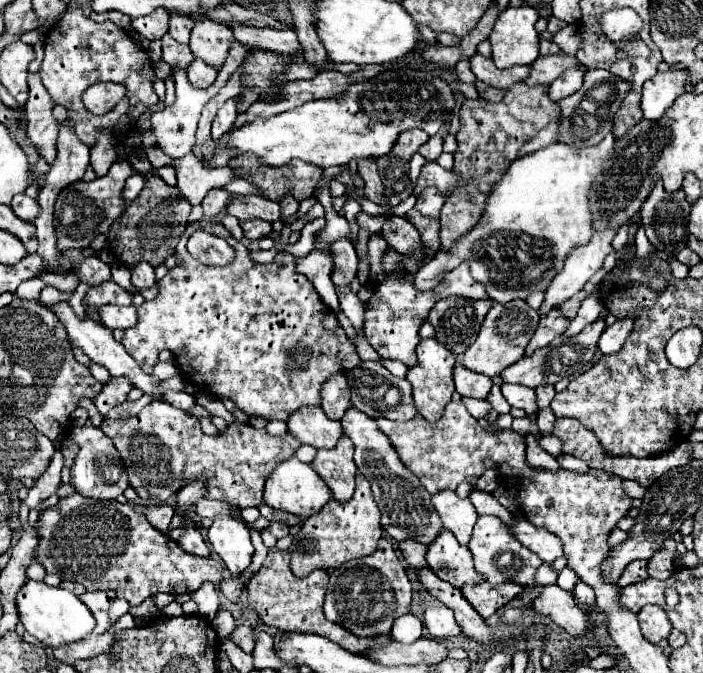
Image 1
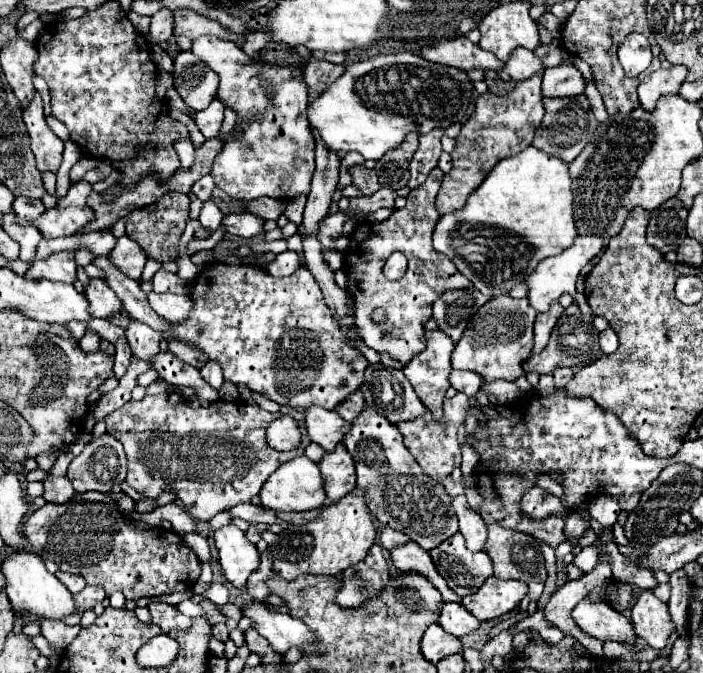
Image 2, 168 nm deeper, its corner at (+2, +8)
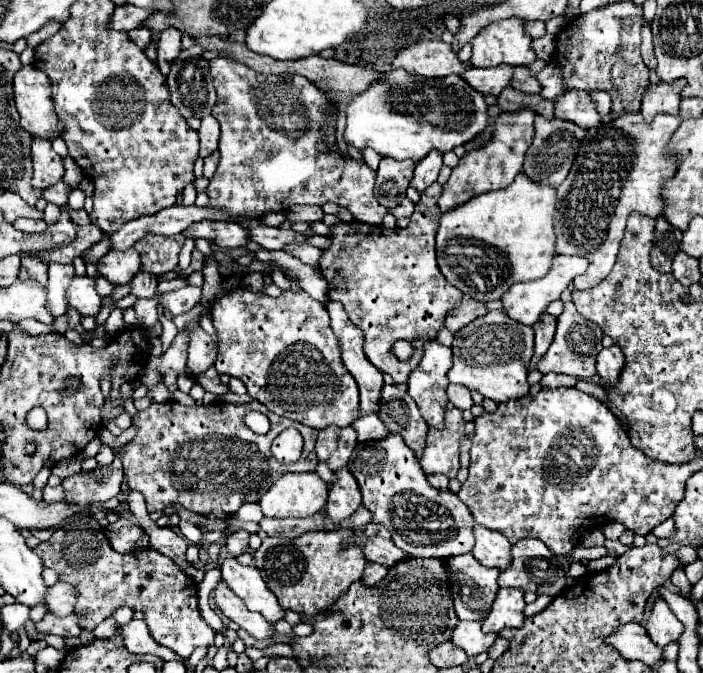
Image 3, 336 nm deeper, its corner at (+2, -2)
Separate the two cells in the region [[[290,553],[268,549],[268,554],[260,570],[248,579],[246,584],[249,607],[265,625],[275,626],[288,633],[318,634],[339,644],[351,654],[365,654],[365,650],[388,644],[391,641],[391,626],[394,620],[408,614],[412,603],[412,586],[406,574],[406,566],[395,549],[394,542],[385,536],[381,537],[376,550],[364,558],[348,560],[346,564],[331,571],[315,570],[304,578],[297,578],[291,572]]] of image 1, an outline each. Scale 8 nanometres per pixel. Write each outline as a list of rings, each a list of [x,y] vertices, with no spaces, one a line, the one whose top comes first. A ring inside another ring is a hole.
[[[383,536],[376,550],[369,556],[348,560],[343,566],[328,571],[324,614],[327,621],[339,624],[355,636],[387,635],[391,633],[394,620],[410,612],[413,594],[411,587],[406,566],[394,542]]]
[[[277,547],[269,548],[260,570],[248,579],[248,584],[246,584],[249,595],[248,606],[255,610],[261,622],[288,633],[310,633],[324,636],[351,654],[365,654],[365,650],[388,644],[388,641],[391,641],[392,634],[390,633],[360,637],[340,627],[339,624],[327,621],[324,614],[324,601],[328,587],[328,571],[315,570],[304,578],[297,578],[291,572],[290,559],[288,551],[278,550]]]

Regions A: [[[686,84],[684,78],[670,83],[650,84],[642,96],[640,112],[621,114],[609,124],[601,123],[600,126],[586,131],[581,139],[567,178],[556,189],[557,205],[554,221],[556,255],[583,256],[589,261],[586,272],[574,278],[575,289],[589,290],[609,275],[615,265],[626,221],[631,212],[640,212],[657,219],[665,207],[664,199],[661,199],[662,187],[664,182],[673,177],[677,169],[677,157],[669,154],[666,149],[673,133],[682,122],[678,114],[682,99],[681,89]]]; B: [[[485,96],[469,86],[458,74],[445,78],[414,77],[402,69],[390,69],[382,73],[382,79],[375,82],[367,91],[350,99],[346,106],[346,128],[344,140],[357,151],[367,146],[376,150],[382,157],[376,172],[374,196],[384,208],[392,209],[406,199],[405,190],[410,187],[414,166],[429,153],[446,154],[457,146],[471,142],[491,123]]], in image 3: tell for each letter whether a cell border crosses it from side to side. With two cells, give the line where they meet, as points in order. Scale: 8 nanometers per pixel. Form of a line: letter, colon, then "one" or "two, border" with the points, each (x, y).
A: two, border (640, 112), (646, 120), (652, 120), (659, 113), (677, 115)
B: two, border (382, 157), (409, 158), (415, 163)

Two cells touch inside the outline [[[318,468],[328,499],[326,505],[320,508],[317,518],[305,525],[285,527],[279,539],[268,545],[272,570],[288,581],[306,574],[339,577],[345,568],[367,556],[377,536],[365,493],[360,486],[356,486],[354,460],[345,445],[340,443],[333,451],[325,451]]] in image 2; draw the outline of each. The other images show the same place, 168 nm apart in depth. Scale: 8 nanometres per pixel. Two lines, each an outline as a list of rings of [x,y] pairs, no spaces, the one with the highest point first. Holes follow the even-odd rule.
[[[342,443],[333,451],[325,451],[318,463],[328,503],[336,503],[356,488],[356,469],[353,458]]]
[[[356,486],[339,502],[323,505],[317,518],[307,524],[285,527],[279,539],[268,545],[272,570],[288,581],[306,574],[339,577],[345,568],[361,562],[367,556],[375,536],[377,532],[365,493],[360,486]]]

